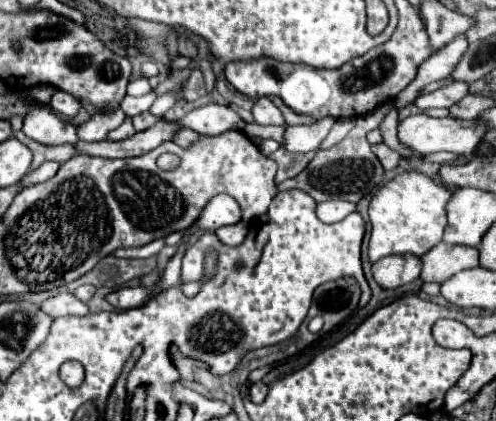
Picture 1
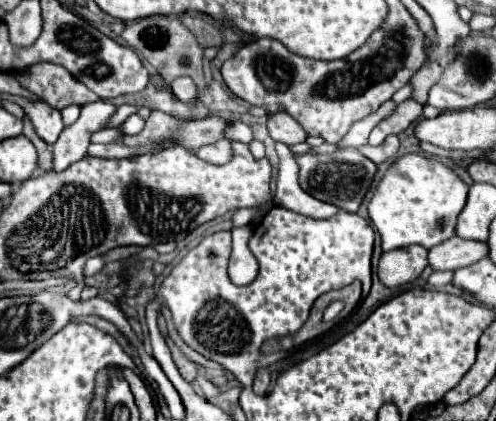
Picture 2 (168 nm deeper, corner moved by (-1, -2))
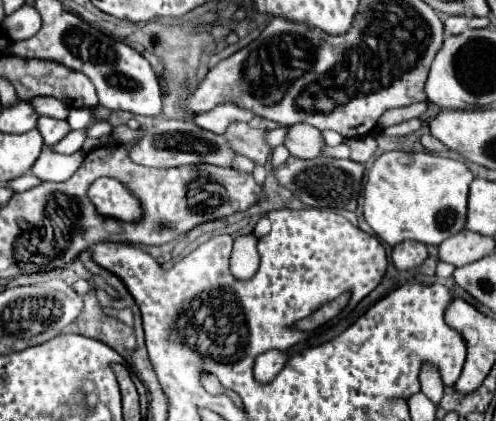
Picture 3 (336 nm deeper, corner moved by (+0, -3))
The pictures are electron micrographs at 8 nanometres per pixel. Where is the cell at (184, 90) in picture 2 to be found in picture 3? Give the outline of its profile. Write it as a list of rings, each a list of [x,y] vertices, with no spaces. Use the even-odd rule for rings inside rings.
[[[219,104],[213,110],[199,114],[193,118],[193,122],[205,130],[211,130],[215,134],[223,134],[229,124],[233,122],[249,122],[253,118],[253,112],[239,108],[235,104]]]

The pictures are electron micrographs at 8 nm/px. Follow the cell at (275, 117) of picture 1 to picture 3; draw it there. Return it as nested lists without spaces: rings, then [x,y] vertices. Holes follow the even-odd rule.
[[[295,124],[289,128],[285,146],[291,152],[291,156],[317,158],[323,154],[325,142],[323,142],[321,132],[317,132],[317,128],[309,126],[309,124]]]

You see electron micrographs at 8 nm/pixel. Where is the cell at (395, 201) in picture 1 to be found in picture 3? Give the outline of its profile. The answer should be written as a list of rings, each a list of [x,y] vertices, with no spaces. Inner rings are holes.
[[[401,150],[385,152],[375,160],[373,168],[367,172],[367,180],[363,188],[365,220],[373,228],[373,232],[391,246],[403,240],[417,240],[423,244],[437,246],[449,236],[465,228],[467,192],[469,192],[471,180],[473,180],[473,174],[467,168],[467,164],[453,158],[443,158],[439,154],[425,154],[425,152],[401,152]]]

